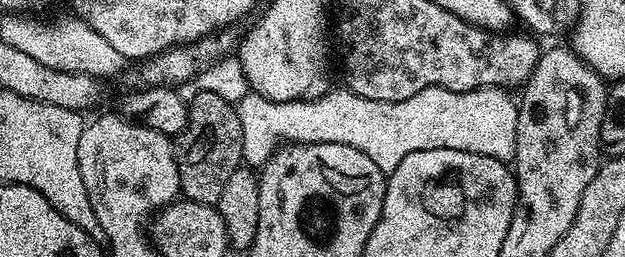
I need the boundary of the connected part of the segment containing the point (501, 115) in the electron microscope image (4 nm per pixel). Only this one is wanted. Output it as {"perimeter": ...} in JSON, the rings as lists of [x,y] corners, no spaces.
{"perimeter":[[[347,87],[329,88],[321,97],[303,101],[271,101],[260,93],[249,91],[241,101],[235,102],[238,111],[238,123],[242,123],[243,164],[248,167],[262,167],[281,148],[282,143],[294,145],[345,145],[370,155],[374,163],[385,175],[393,173],[414,151],[431,149],[453,149],[470,151],[478,155],[493,157],[508,163],[516,156],[516,132],[518,131],[518,105],[513,94],[507,89],[475,89],[474,91],[450,91],[442,87],[426,87],[418,95],[401,101],[375,101],[366,99],[357,93],[351,93]]]}

